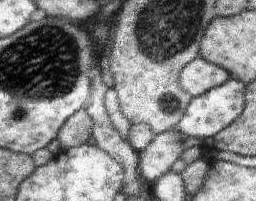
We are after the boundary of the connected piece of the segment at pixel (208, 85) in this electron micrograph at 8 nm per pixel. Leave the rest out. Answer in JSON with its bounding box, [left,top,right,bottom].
[184,58,231,97]

